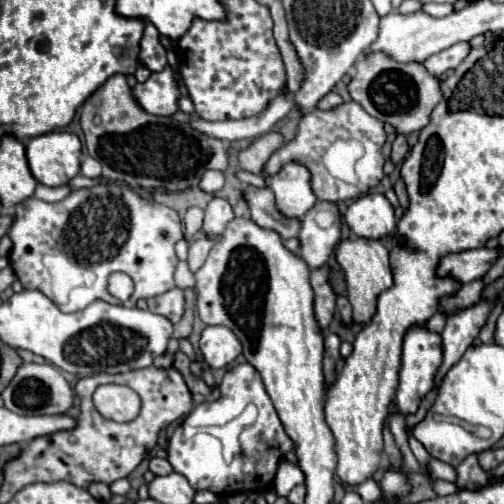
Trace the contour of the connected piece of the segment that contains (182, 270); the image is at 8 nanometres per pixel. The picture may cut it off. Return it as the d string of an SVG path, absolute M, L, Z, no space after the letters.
M180 261L178 263L174 279L176 279L176 285L180 289L188 289L188 287L192 289L194 287L194 273L188 269L188 263L186 261Z

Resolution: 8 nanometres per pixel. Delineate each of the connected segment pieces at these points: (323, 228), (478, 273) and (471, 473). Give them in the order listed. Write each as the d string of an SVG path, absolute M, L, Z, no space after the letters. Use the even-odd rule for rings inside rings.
M318 201L304 217L300 231L300 257L308 263L310 269L322 267L336 245L340 243L342 215L336 203Z
M486 247L448 253L438 261L436 275L452 277L458 283L470 283L474 279L482 279L496 259L498 259L498 249L486 249Z
M472 453L470 457L466 457L458 469L458 479L456 479L456 485L460 489L482 489L486 485L492 483L492 477L478 465L478 455Z

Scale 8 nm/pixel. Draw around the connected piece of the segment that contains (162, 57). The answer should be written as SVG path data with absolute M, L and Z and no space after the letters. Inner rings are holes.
M148 23L144 37L142 37L142 43L140 43L140 47L142 47L140 59L150 71L160 71L166 65L166 49L160 45L158 35L160 33L156 29L150 29L150 23Z

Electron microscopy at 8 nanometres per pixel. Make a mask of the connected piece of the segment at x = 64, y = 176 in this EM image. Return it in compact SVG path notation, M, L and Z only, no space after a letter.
M50 131L32 137L26 143L26 155L30 171L40 183L60 187L80 173L82 141L68 131Z

